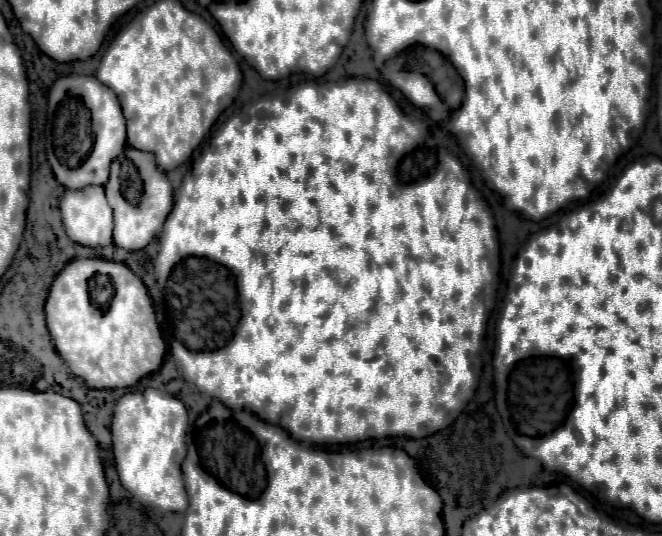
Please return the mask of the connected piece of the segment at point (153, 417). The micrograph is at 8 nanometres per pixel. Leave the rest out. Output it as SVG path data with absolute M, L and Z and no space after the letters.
M148 388L144 392L128 392L116 402L110 428L112 428L114 464L116 464L120 484L144 506L152 506L162 512L186 512L188 496L180 472L180 464L186 456L184 436L188 428L188 413L184 404L178 398L154 388Z

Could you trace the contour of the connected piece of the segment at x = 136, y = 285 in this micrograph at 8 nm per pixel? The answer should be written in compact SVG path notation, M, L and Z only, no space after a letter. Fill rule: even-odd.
M82 258L72 260L66 268L54 278L50 286L50 294L44 304L46 312L46 328L50 332L52 344L58 356L68 364L70 372L76 378L82 378L88 388L104 390L104 388L134 388L142 376L160 368L164 360L164 340L160 336L160 328L156 326L156 314L152 308L152 298L138 276L124 264L110 262L104 258ZM104 284L112 284L114 296L106 310L98 306L98 296L104 294Z

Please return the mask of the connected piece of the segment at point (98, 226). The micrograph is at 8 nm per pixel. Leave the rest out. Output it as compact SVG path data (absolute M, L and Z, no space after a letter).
M88 186L84 190L66 190L60 200L62 224L72 242L90 248L104 248L112 244L112 210L106 202L102 186Z

